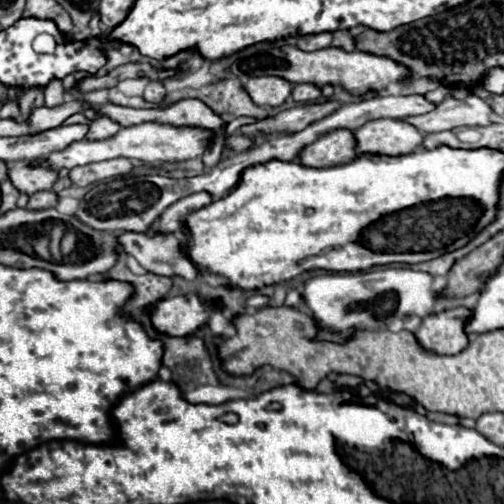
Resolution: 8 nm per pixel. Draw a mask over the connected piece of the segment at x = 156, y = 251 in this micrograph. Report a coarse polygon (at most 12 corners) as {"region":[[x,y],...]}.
{"region":[[123,233],[119,245],[151,273],[193,281],[185,235]]}

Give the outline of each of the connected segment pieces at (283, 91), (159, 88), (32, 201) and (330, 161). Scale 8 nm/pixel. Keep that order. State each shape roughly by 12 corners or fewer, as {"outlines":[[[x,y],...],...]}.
{"outlines":[[[271,75],[251,77],[245,91],[257,105],[281,105],[293,85]],[[161,81],[145,87],[147,101],[161,103],[165,99],[165,87]],[[37,191],[27,209],[49,209],[57,205],[57,193]],[[349,129],[325,133],[301,151],[307,167],[345,165],[355,157]]]}

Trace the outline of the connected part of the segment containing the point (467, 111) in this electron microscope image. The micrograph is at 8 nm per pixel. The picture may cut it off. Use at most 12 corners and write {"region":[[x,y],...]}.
{"region":[[447,95],[433,111],[409,117],[423,133],[493,123],[489,101]]}

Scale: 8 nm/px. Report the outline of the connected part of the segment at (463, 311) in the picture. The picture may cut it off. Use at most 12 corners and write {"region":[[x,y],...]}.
{"region":[[467,307],[423,319],[415,337],[439,355],[455,355],[469,343]]}

